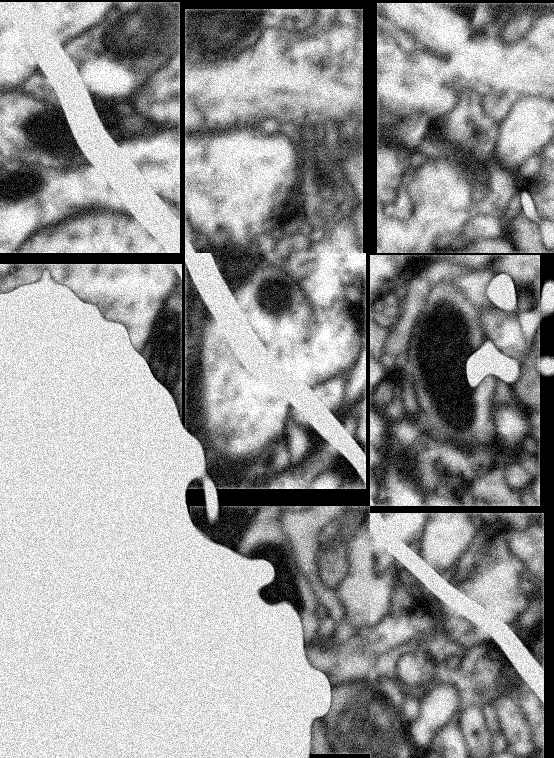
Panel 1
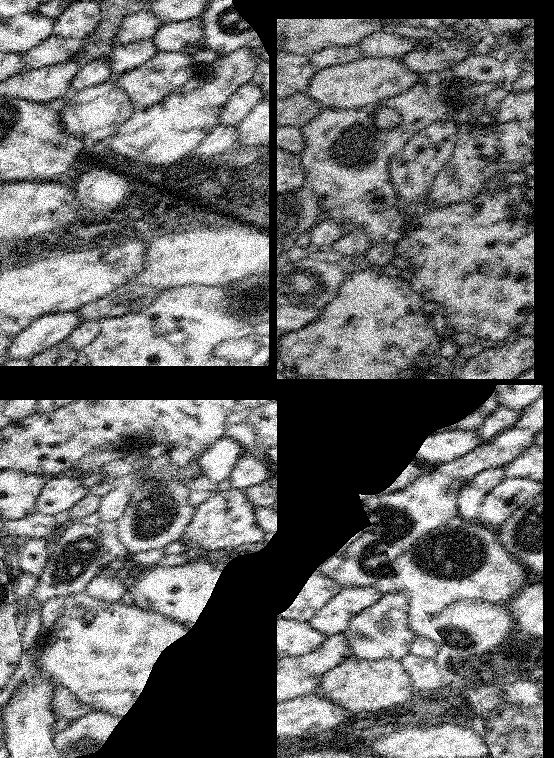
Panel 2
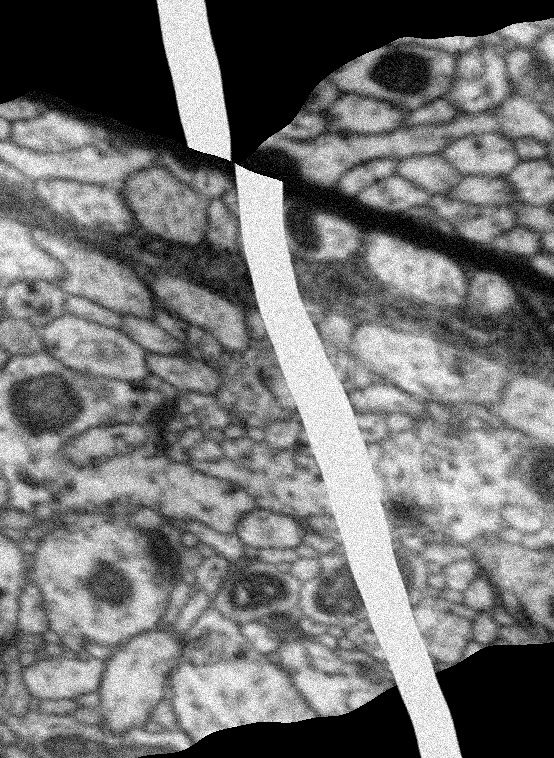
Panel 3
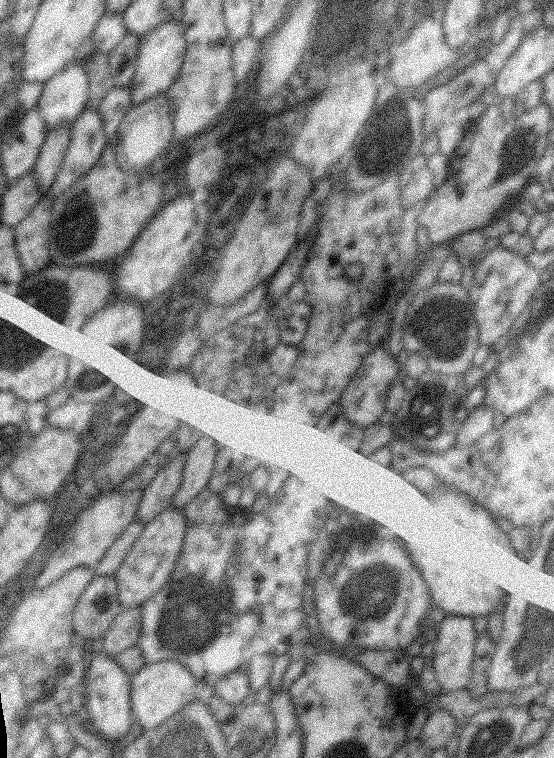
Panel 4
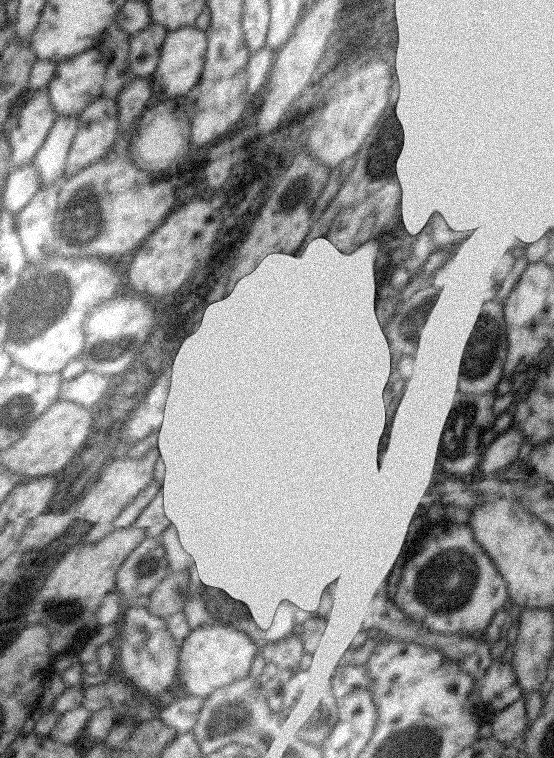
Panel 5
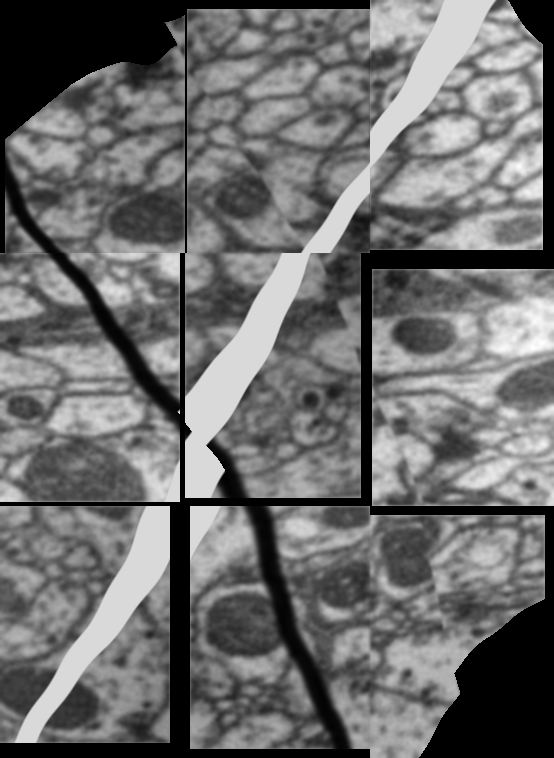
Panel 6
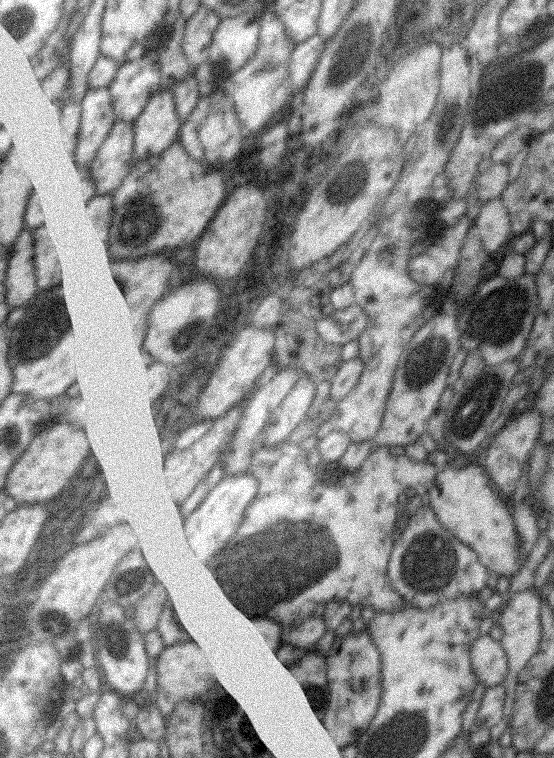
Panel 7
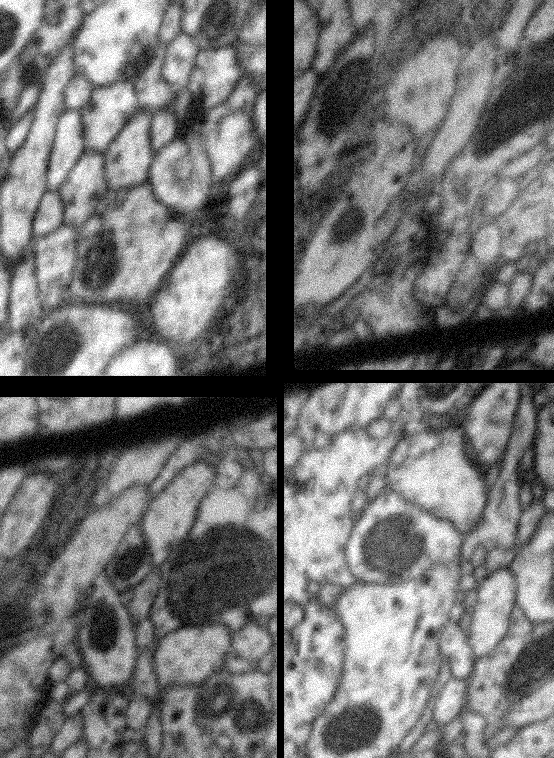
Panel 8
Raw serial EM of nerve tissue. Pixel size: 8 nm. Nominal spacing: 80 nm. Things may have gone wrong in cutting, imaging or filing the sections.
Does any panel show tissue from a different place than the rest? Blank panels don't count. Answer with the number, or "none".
1

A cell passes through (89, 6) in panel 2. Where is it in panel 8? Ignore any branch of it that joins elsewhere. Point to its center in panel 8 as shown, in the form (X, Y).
(115, 105)

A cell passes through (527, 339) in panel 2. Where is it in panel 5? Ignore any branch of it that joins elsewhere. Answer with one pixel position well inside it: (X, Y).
(534, 646)

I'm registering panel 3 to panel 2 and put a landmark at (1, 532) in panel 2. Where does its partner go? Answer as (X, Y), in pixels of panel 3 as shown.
(197, 533)

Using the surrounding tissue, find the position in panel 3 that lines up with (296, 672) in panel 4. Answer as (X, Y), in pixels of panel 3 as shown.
(6, 529)

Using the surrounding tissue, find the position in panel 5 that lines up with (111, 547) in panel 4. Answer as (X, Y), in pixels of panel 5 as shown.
(116, 516)

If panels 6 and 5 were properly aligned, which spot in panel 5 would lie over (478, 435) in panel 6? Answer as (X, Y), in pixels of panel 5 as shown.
(392, 214)

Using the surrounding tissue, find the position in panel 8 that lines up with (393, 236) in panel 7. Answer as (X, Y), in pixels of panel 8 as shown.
(396, 251)

